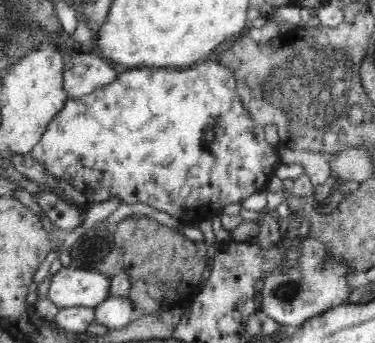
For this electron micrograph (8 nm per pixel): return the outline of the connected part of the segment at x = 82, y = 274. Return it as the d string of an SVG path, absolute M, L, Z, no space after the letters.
M64 268L52 278L48 297L56 308L96 308L110 297L110 278L100 272Z

